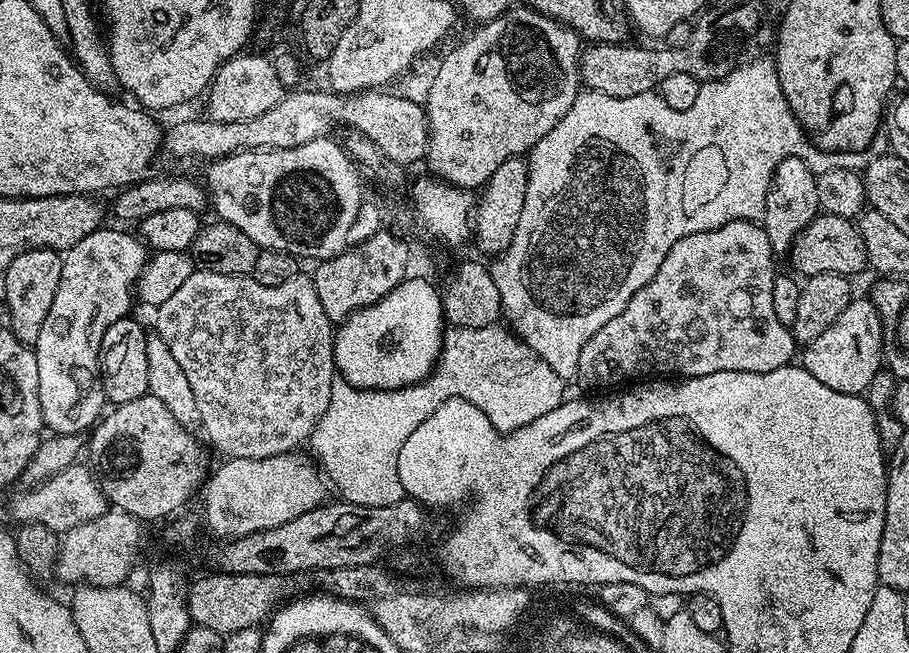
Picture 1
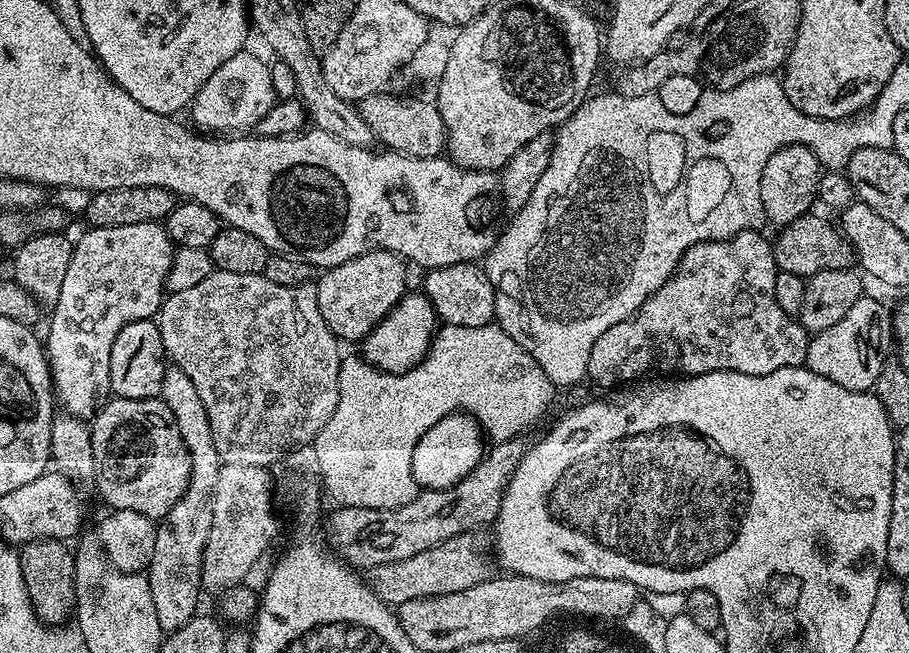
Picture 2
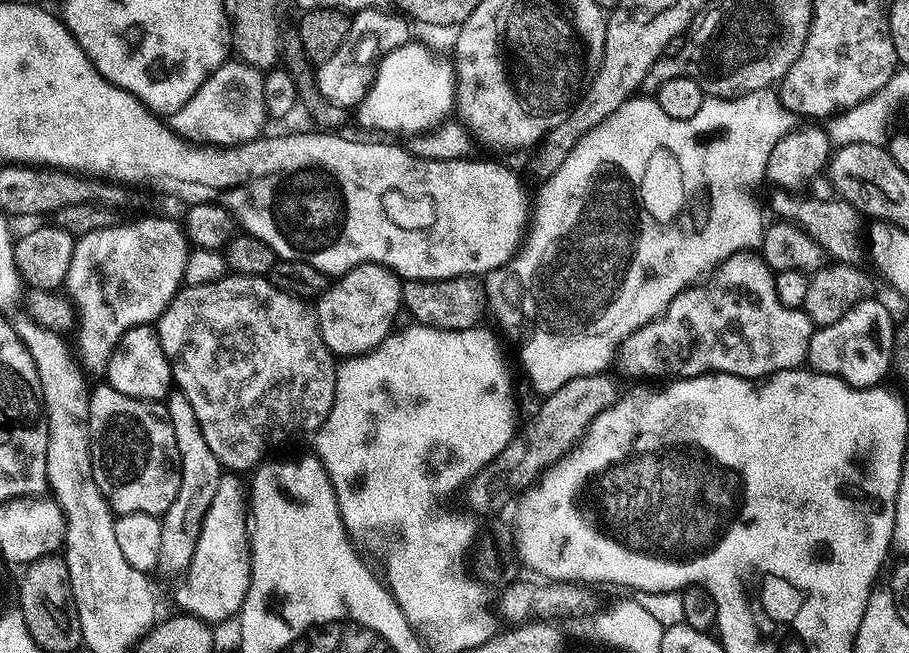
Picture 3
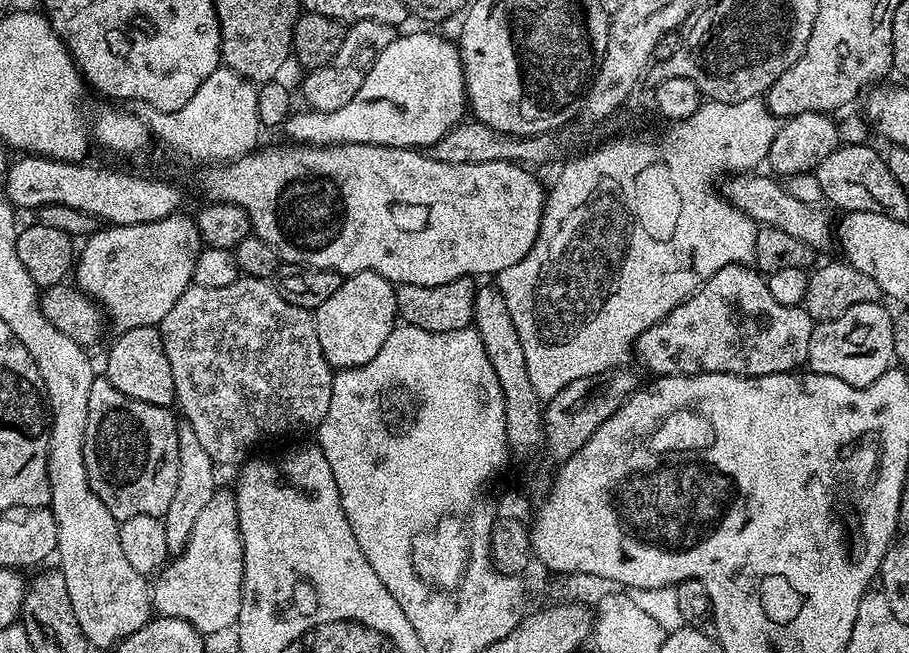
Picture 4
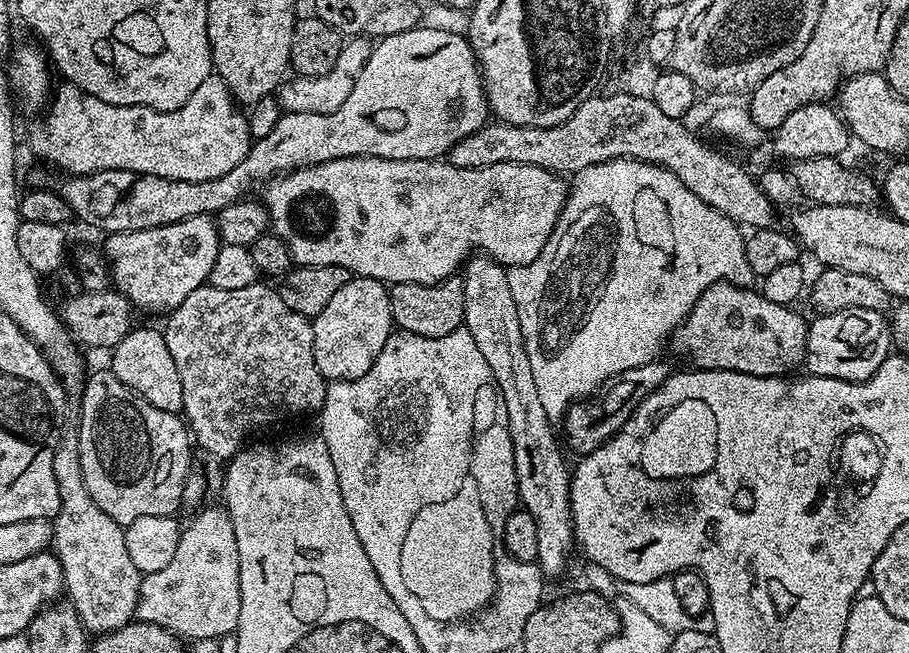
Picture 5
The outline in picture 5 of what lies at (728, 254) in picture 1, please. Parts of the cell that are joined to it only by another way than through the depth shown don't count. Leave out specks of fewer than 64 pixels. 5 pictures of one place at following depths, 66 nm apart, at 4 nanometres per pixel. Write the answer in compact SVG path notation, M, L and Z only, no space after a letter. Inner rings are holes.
M721 282L707 288L698 302L694 302L690 314L672 333L670 348L672 344L673 350L678 355L685 356L692 363L689 365L696 370L787 377L796 367L799 369L803 365L806 355L809 321L803 320L796 310L792 306L770 302L751 287Z

